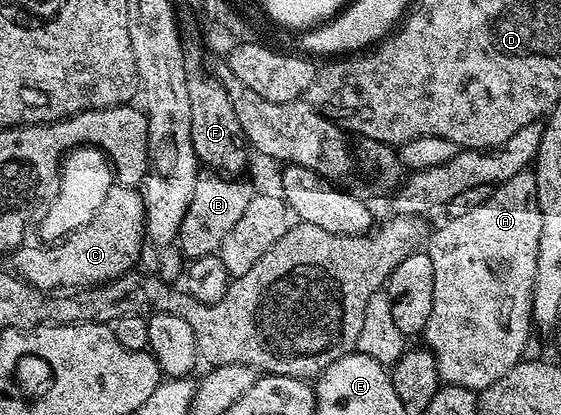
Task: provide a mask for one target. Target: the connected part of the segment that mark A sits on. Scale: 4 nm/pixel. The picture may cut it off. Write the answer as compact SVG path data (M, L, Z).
M536 172L511 175L511 179L494 188L487 203L471 207L467 215L449 217L446 222L427 237L427 252L435 271L435 295L431 299L431 319L427 319L423 345L435 355L444 384L480 391L507 375L522 360L529 329L534 328L533 288L539 267L539 235L543 231Z

